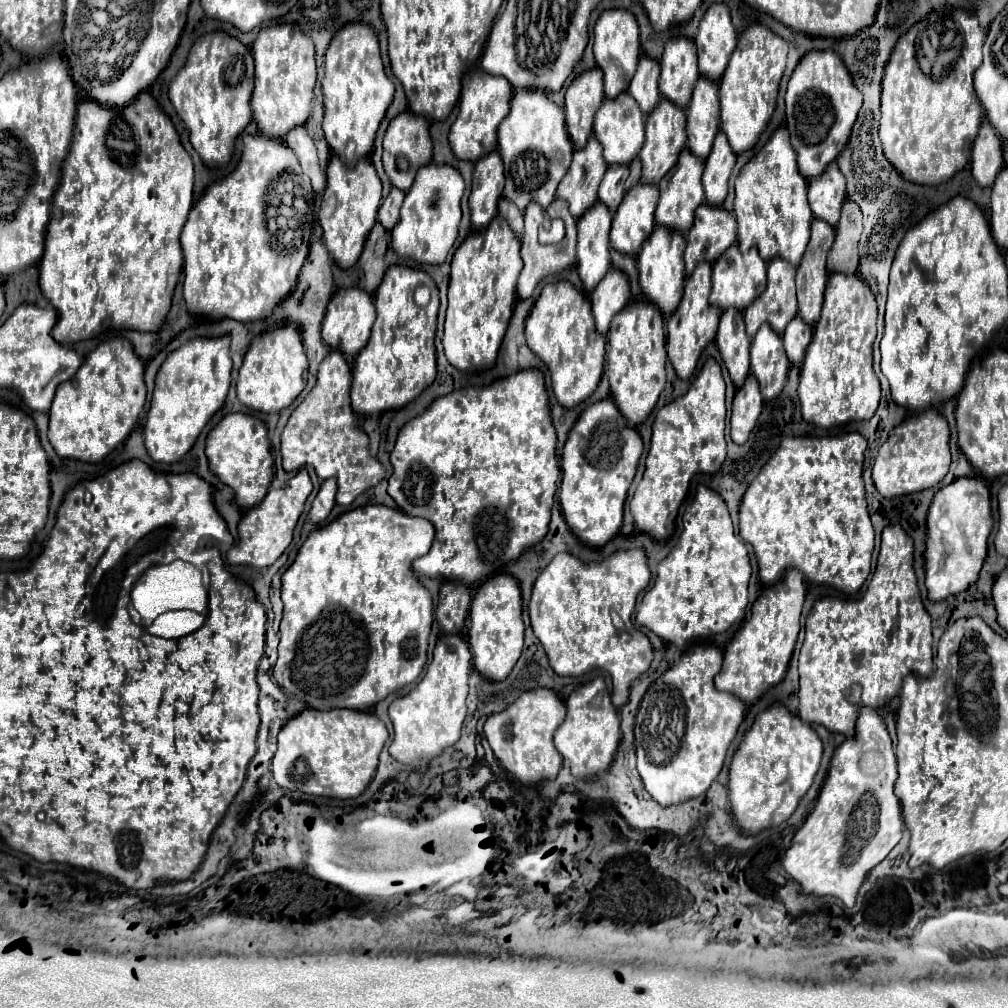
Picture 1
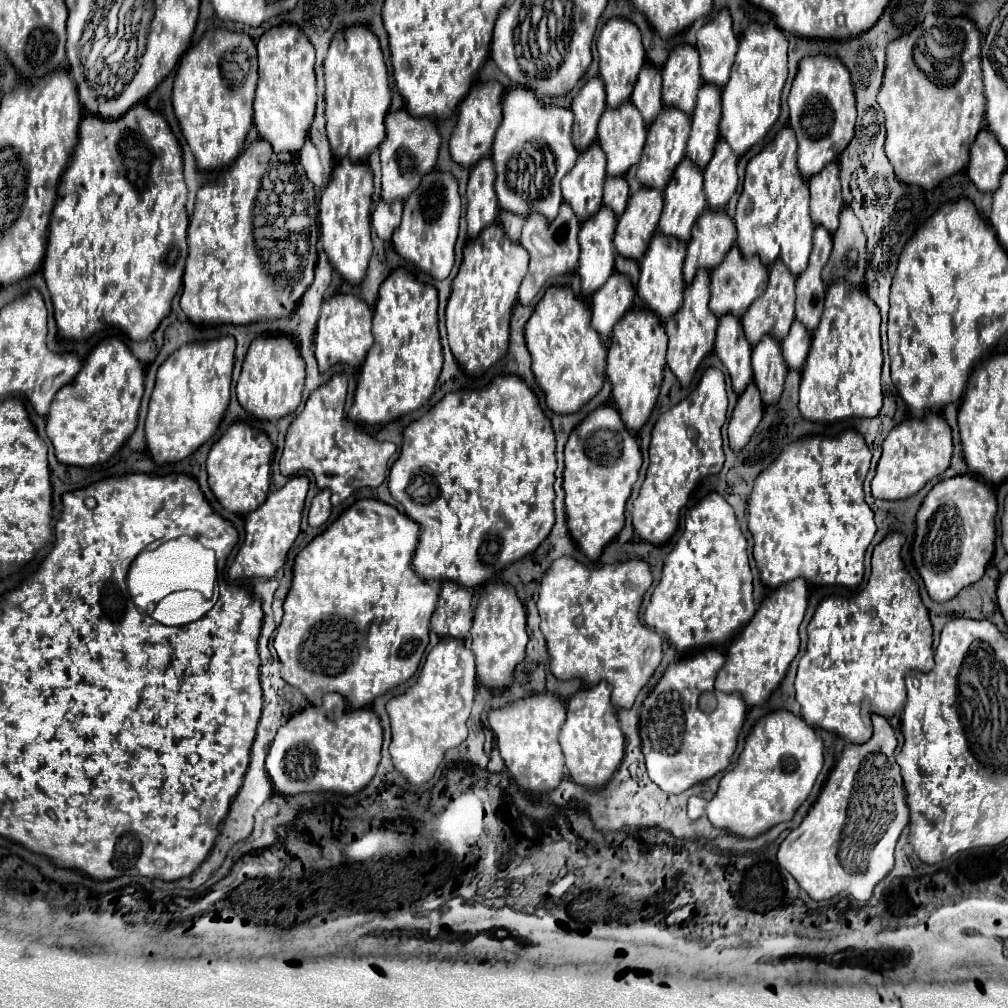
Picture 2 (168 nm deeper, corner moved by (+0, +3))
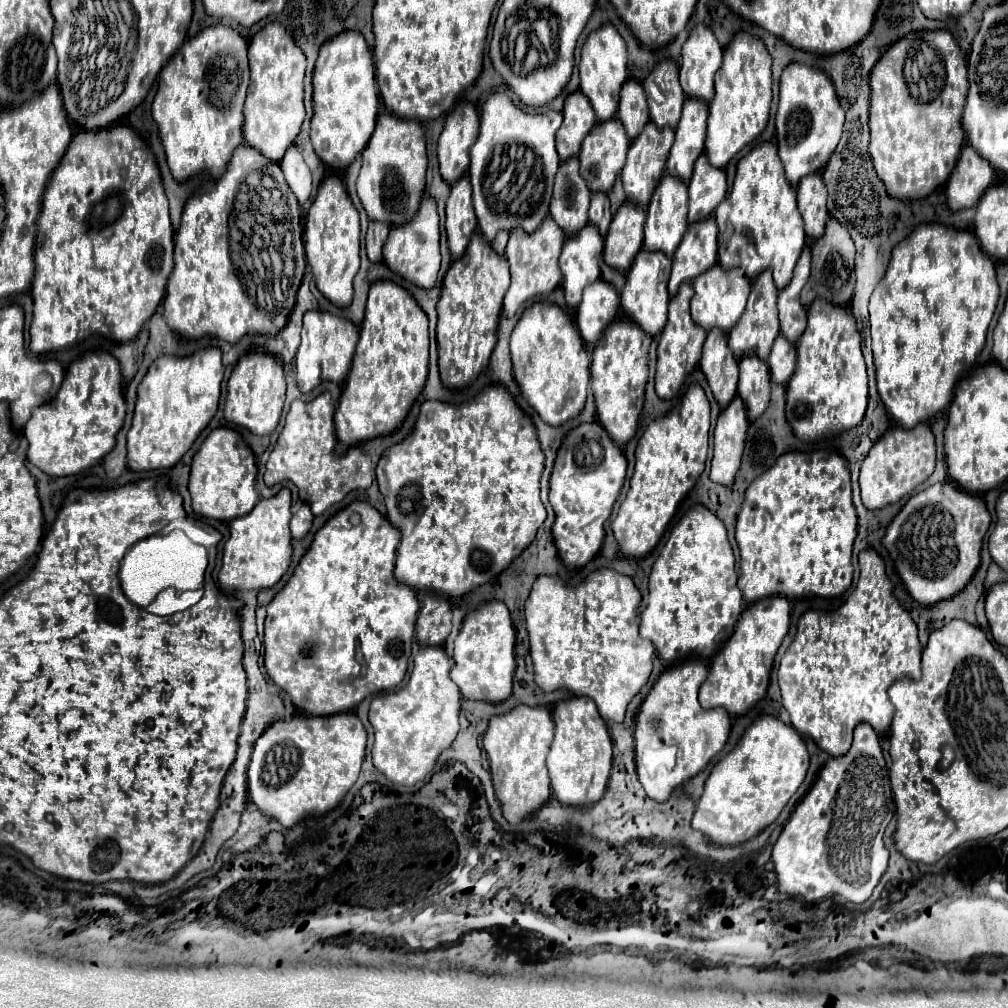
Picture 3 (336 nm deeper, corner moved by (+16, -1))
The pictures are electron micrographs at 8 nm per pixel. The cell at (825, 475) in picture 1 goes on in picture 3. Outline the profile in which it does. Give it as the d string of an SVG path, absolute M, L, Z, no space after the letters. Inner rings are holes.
M838 451L786 453L764 475L756 477L736 521L740 547L738 587L746 601L760 601L768 595L784 597L840 597L852 583L852 545L856 539L858 515L852 505L848 463Z

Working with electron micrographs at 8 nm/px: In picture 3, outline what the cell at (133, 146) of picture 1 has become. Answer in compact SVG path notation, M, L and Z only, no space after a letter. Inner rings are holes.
M116 125L102 131L82 131L74 135L64 159L54 169L46 187L42 213L36 225L30 349L34 353L60 351L94 333L120 343L134 339L160 305L168 275L174 267L168 199L156 159L136 131L126 125Z

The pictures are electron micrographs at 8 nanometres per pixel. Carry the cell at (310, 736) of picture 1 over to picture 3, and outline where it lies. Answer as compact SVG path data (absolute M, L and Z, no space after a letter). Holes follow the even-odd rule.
M356 713L276 721L260 735L252 751L248 767L250 801L284 827L294 827L308 815L326 815L356 783L364 751L366 729Z

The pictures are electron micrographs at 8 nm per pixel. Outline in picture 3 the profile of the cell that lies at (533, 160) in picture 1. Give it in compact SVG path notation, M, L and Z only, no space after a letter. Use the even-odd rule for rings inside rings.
M494 93L486 99L486 103L480 109L480 133L476 143L470 151L470 183L472 183L472 201L478 215L478 227L482 235L492 243L494 235L502 229L524 229L528 233L534 233L544 217L548 215L550 199L552 199L552 185L554 175L558 171L560 159L554 147L554 135L558 127L562 125L562 113L558 111L546 111L546 113L524 113L520 107L516 107L510 97L504 93Z

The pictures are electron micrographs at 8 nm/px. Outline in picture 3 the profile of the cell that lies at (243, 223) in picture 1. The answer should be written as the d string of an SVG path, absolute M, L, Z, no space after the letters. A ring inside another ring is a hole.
M240 145L234 151L226 173L216 183L208 183L200 193L190 197L184 207L182 223L174 239L174 269L168 279L164 297L166 323L174 333L186 339L216 335L228 343L236 343L246 333L280 333L296 305L296 291L304 277L306 255L302 245L302 213L282 175L280 165L266 159L250 145ZM286 203L290 203L292 233L280 229L288 223ZM270 221L272 229L264 231L262 225ZM254 231L258 231L260 235ZM278 237L282 239L280 245L276 243Z

